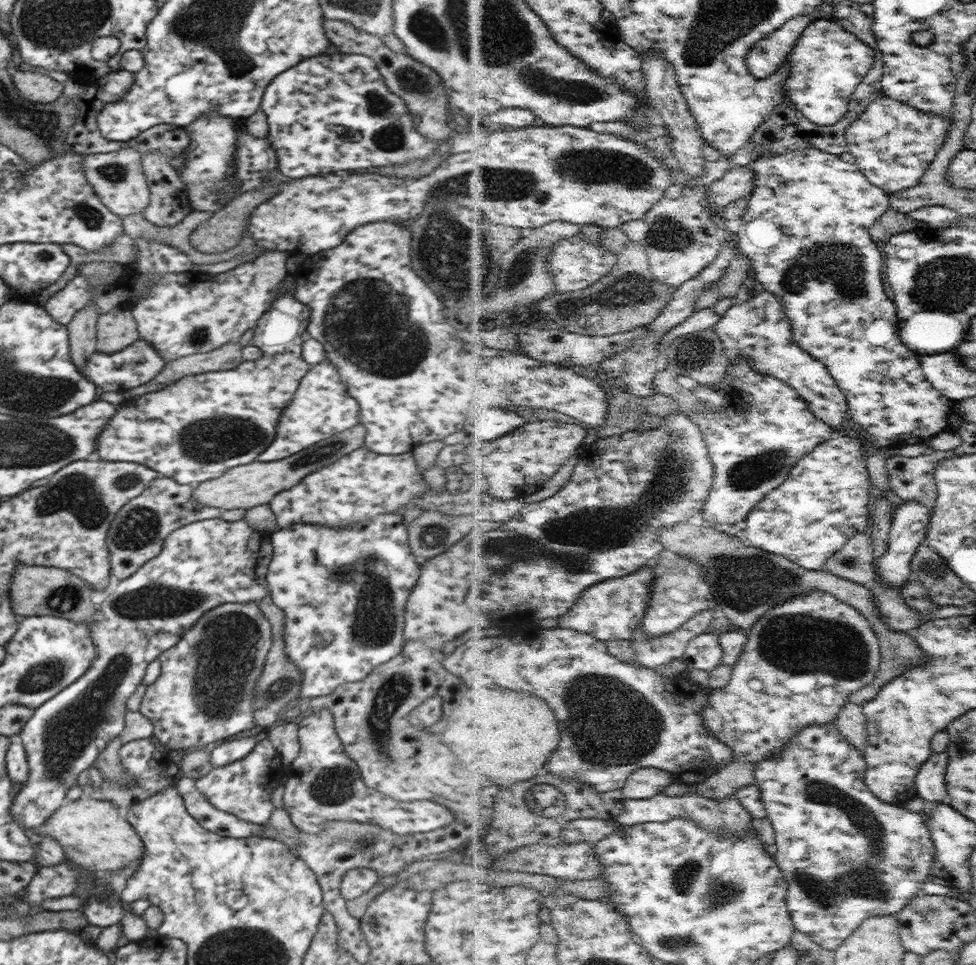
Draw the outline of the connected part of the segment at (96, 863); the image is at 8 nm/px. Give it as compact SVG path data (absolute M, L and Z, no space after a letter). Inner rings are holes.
M90 798L66 801L43 825L48 828L48 834L42 837L55 838L55 841L62 846L67 861L87 871L119 872L132 865L132 863L139 862L145 853L144 843L125 817L124 811L116 803L110 801L99 801Z

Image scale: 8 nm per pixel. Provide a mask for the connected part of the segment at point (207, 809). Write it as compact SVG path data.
M184 776L178 777L177 789L184 799L186 810L206 829L228 838L251 837L261 832L264 825L241 821L234 813L230 814L210 804L210 801L197 791L196 781Z

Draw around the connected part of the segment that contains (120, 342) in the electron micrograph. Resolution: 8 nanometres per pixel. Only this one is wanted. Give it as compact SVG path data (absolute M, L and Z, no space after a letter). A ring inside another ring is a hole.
M116 308L99 315L96 352L115 353L139 339L137 322L129 308Z

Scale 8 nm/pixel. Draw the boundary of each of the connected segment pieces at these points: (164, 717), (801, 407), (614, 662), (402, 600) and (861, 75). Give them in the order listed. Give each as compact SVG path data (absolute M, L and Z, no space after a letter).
M256 601L222 604L206 612L174 647L158 658L161 673L152 685L147 686L139 707L139 712L154 726L152 738L168 750L188 750L204 748L222 738L229 740L234 734L252 730L255 727L253 694L272 644L271 625Z
M742 357L731 365L725 380L719 386L702 385L700 390L694 391L697 398L705 402L707 409L690 413L689 417L705 432L717 468L715 485L703 511L709 523L721 528L743 526L758 503L781 487L807 454L812 454L827 440L838 435L836 428L822 420L800 392L788 385L777 376L761 373L750 357Z
M546 628L541 632L538 638L530 638L526 644L526 638L520 636L502 636L502 638L486 638L486 640L468 640L466 644L461 644L454 650L452 656L448 656L444 660L446 670L452 675L459 676L469 689L473 688L493 688L504 690L526 690L526 692L534 692L546 700L550 700L552 708L558 712L558 718L561 721L563 739L561 746L554 752L553 758L549 760L544 772L552 771L561 776L563 779L578 779L583 783L592 785L597 791L610 792L613 790L623 789L629 782L629 778L641 768L656 767L663 768L668 772L672 772L678 782L695 785L702 782L708 782L708 779L721 770L724 770L730 763L737 758L737 752L732 745L726 741L719 739L718 735L710 733L704 724L705 708L711 704L711 697L715 696L714 692L708 692L702 685L698 686L691 682L684 674L677 674L675 677L662 676L657 669L653 669L643 665L642 663L630 663L620 660L610 653L607 641L600 640L597 636L589 632L580 632L576 629L563 628Z
M402 513L379 514L378 516L373 516L372 519L359 520L340 528L330 528L321 524L291 524L271 532L270 535L273 555L269 560L265 579L267 580L272 601L284 612L284 654L288 656L290 662L294 662L294 665L298 666L303 674L301 691L297 697L314 698L330 694L338 685L358 682L367 677L374 668L381 667L400 655L400 650L406 641L403 633L405 628L405 607L412 588L417 584L422 569L421 561L412 554L409 547L407 522Z
M818 18L806 29L800 42L795 45L788 61L791 62L791 75L787 80L787 86L785 86L786 99L792 99L798 109L802 109L802 112L814 124L836 126L850 112L850 104L852 104L851 100L854 93L877 63L877 52L864 39L853 34L837 20Z

